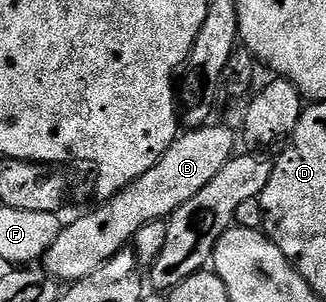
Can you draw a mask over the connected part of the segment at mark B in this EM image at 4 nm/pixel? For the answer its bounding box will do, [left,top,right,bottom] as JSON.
[42,126,237,285]

